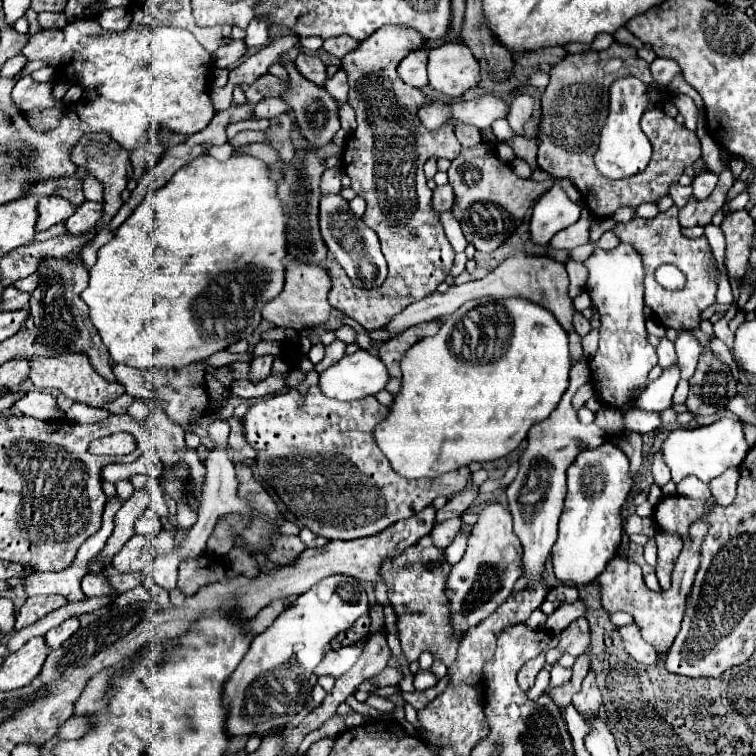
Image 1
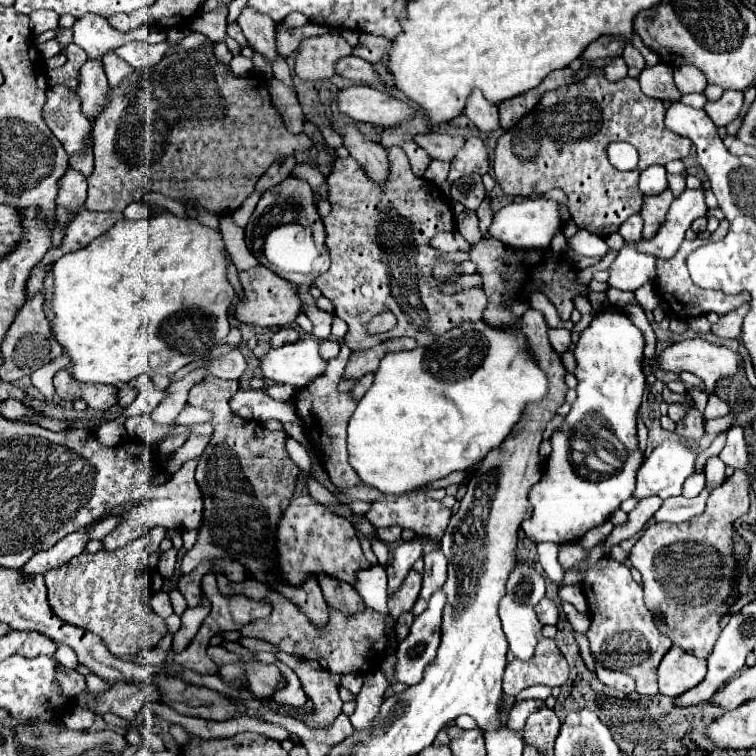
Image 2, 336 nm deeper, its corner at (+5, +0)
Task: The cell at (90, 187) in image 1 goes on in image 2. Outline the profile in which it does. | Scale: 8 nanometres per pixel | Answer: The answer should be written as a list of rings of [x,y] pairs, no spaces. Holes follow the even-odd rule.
[[[51,86],[43,106],[43,120],[63,144],[69,156],[85,148],[85,140],[91,138],[91,122],[81,112],[81,100],[73,88]]]

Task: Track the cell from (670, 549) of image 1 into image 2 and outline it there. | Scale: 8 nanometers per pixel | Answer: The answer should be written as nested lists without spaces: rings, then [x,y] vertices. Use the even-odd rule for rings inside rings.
[[[735,470],[733,476],[729,476],[719,488],[715,488],[709,498],[703,514],[681,522],[681,524],[669,524],[669,522],[655,522],[649,526],[643,536],[633,546],[629,560],[631,566],[635,566],[643,576],[643,590],[645,590],[645,606],[649,612],[653,612],[653,618],[657,620],[657,626],[665,636],[671,638],[673,646],[679,646],[681,650],[697,656],[697,658],[709,658],[713,652],[713,646],[721,634],[721,618],[729,614],[731,604],[729,600],[735,600],[733,594],[737,594],[737,576],[739,576],[739,562],[733,552],[733,534],[735,534],[735,522],[749,512],[751,500],[749,500],[749,478],[743,470]]]

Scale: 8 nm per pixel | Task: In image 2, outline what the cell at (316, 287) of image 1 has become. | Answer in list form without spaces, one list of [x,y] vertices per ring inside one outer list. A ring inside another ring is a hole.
[[[257,266],[245,272],[239,272],[241,288],[245,292],[245,298],[237,302],[235,306],[235,318],[245,324],[253,326],[269,326],[269,328],[279,328],[279,326],[289,326],[295,322],[295,316],[301,312],[301,298],[297,294],[297,288],[293,288],[291,282],[283,280],[275,272],[271,272],[265,266]]]

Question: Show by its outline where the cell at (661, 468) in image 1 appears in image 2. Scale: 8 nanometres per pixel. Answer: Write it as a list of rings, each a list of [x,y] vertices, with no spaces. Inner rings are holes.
[[[653,496],[651,500],[641,500],[641,502],[633,508],[633,512],[629,514],[629,522],[623,524],[623,526],[613,528],[613,532],[611,532],[611,534],[607,536],[607,540],[603,542],[603,552],[605,552],[605,556],[609,556],[611,548],[613,548],[615,544],[619,544],[621,540],[635,536],[635,534],[643,528],[643,524],[661,508],[661,504],[663,504],[663,500],[657,498],[657,496]]]

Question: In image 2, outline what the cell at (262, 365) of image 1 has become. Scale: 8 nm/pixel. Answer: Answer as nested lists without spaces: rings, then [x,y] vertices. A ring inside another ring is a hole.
[[[287,326],[287,328],[281,328],[281,330],[277,330],[275,332],[275,336],[271,338],[271,346],[275,348],[279,348],[279,346],[283,346],[283,344],[291,344],[291,342],[297,342],[299,340],[299,330],[295,330],[295,328],[291,328],[291,326]]]

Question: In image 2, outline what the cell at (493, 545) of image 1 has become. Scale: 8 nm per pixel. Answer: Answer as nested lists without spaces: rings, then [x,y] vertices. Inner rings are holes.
[[[437,590],[423,614],[419,614],[403,642],[397,646],[397,662],[393,666],[395,682],[413,686],[421,680],[425,666],[433,660],[437,644],[441,642],[441,612],[445,606],[445,594]]]

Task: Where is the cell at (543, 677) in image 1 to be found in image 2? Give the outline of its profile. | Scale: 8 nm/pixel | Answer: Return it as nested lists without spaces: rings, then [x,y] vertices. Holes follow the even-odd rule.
[[[535,684],[535,686],[529,686],[529,688],[521,690],[521,692],[517,694],[517,702],[519,702],[519,700],[545,700],[549,694],[551,694],[551,688],[549,688],[549,686]]]

